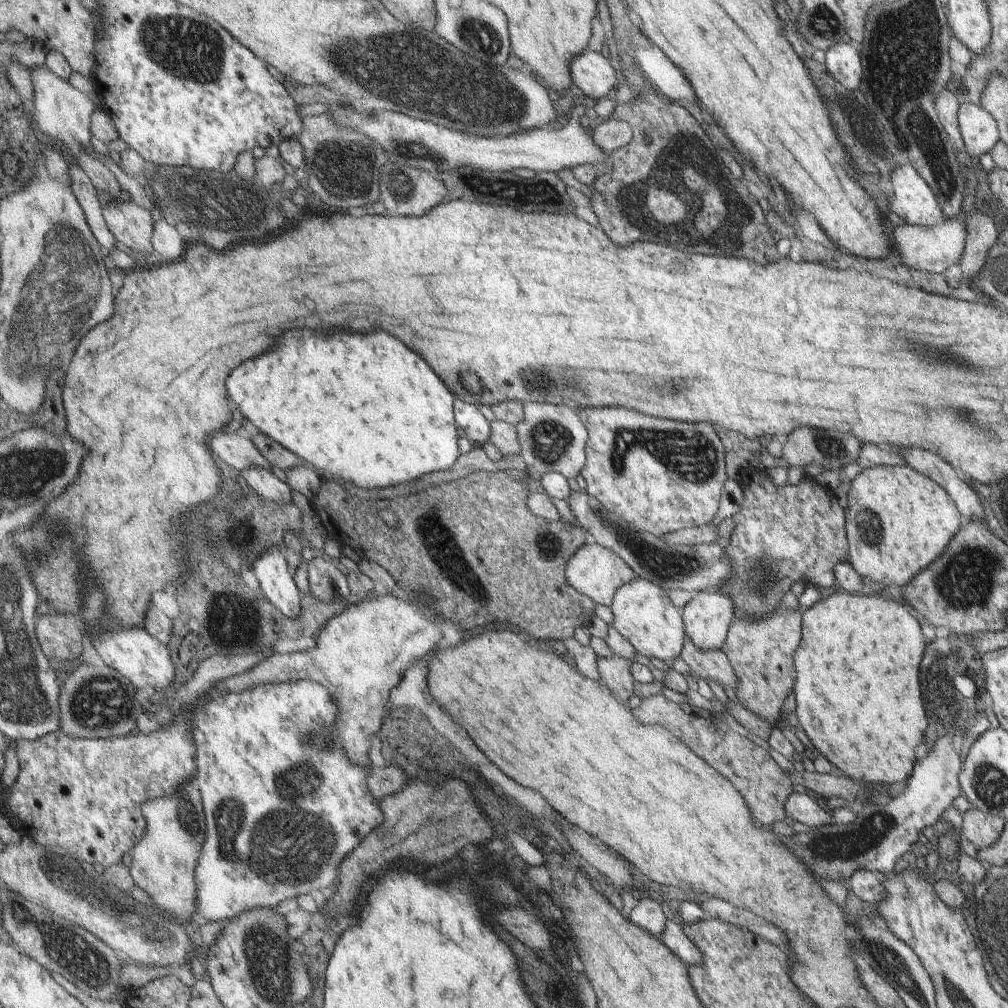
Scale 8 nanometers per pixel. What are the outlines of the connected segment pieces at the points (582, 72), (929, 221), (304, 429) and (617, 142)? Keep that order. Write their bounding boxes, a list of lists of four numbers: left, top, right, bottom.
[[568,51,617,101],[889,165,943,226],[229,330,459,488],[587,119,636,154]]

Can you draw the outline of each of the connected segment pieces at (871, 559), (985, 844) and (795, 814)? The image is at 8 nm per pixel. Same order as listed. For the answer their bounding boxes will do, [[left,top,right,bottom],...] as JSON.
[[845,465,964,587],[961,809,1003,849],[784,793,831,827]]

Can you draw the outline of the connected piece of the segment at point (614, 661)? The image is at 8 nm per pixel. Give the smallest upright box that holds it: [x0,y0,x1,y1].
[596,655,634,706]

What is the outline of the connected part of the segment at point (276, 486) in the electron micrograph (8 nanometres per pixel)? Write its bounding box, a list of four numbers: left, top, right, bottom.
[242,467,291,505]

